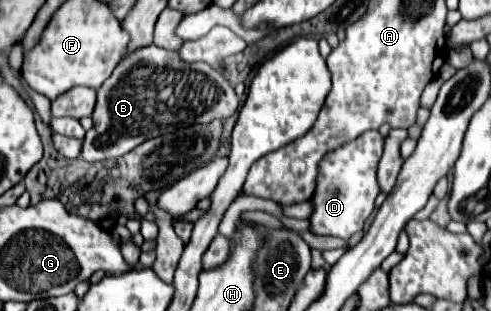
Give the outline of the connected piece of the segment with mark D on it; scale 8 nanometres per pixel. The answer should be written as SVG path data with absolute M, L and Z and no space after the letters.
M365 131L361 137L349 141L341 149L335 149L321 161L317 189L311 197L313 213L309 215L309 231L313 235L331 235L339 239L349 239L353 233L361 231L365 221L375 209L375 197L379 195L377 183L377 163L383 153L383 135L379 131Z

